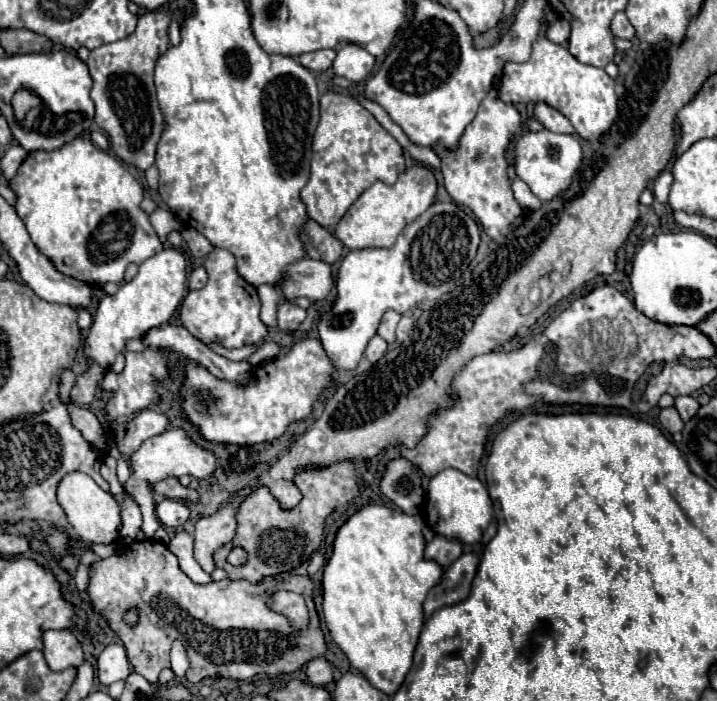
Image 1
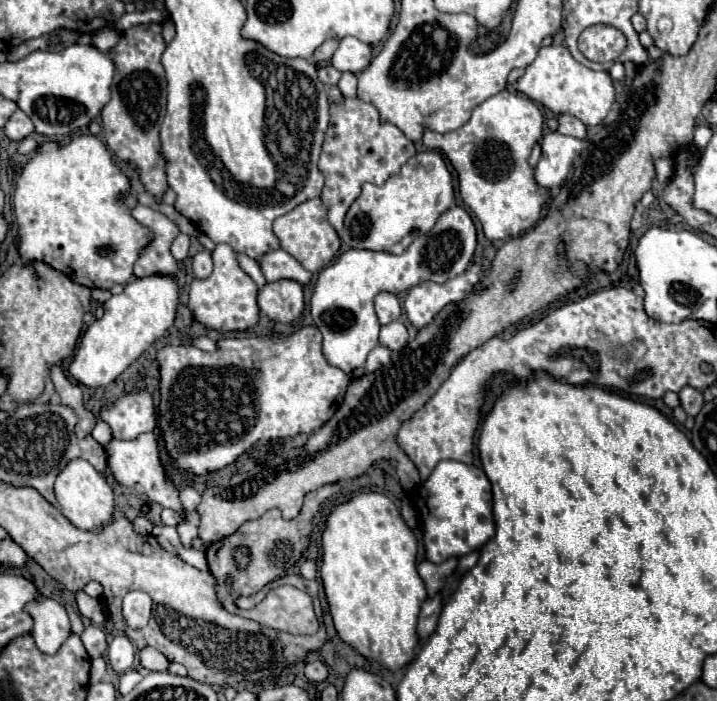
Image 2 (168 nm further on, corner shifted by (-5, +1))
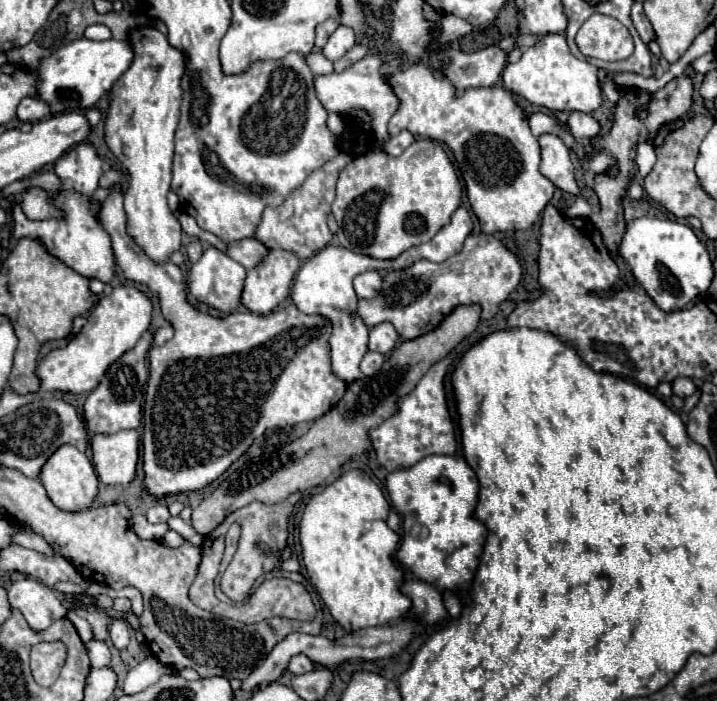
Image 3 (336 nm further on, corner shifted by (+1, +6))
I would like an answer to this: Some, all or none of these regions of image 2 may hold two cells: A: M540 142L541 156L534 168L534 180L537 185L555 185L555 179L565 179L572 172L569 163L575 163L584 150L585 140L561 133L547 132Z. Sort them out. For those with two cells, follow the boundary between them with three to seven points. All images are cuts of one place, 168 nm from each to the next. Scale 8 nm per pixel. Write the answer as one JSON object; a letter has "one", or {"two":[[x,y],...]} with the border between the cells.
{"A":"one"}

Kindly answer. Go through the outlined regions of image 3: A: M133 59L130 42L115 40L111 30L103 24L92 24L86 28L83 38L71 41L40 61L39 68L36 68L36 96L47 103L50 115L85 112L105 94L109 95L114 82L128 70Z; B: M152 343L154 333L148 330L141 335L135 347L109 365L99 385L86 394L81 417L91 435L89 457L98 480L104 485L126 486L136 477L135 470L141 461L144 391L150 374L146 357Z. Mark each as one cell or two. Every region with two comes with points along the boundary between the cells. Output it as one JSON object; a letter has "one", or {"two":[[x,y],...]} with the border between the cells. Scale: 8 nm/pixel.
{"A":{"two":[[84,37],[98,40],[112,37]]},"B":{"two":[[139,430],[137,428],[127,428],[112,433],[95,433],[91,436]]}}

